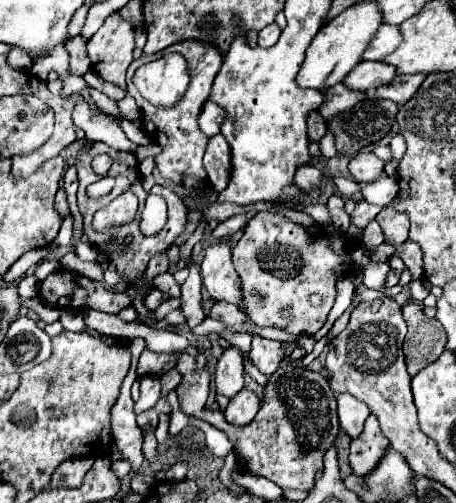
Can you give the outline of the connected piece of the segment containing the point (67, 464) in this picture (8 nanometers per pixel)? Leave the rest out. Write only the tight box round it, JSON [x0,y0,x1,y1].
[51,457,94,487]

